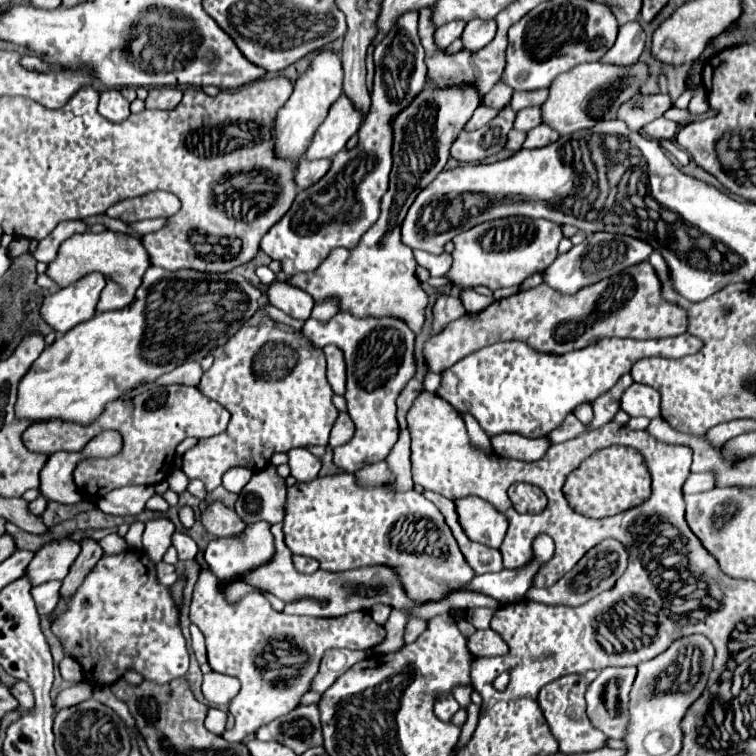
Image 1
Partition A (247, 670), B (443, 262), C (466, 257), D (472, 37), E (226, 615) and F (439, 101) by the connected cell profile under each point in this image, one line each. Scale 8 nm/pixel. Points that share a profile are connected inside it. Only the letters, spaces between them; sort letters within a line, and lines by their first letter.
A E
B
C
D
F

